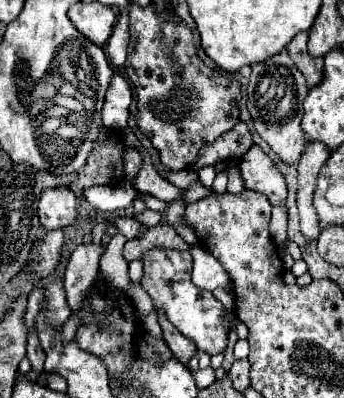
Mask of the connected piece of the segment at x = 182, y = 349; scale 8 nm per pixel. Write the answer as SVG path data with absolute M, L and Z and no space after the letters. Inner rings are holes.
M160 313L160 327L162 327L162 331L164 331L164 341L168 343L170 351L174 353L174 357L176 357L182 365L188 367L190 359L198 353L196 343L192 343L192 341L190 341L188 337L184 337L180 331L172 329L172 325L170 325L170 321L164 317L164 313Z

